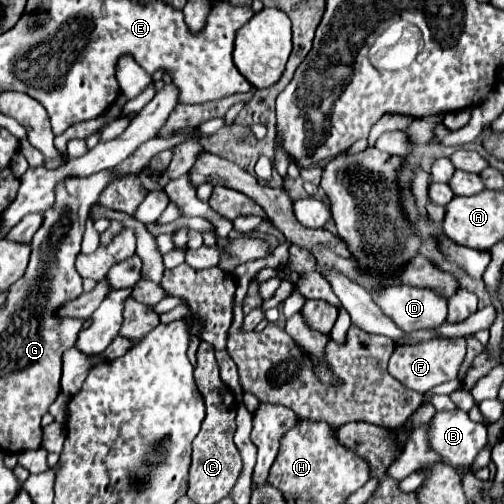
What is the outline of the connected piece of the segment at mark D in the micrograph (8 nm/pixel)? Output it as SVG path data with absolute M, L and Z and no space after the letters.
M393 285L371 293L375 303L405 333L419 329L437 329L447 319L447 299L433 289L413 285Z

